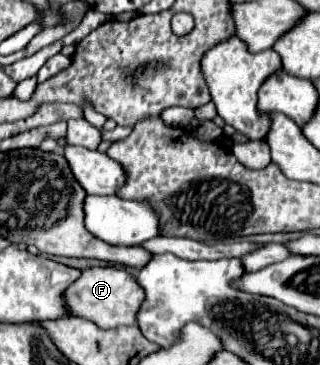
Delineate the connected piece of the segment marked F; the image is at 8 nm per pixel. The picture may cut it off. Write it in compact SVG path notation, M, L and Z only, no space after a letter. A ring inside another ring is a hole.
M93 266L81 272L81 276L63 292L65 310L71 316L85 318L99 328L117 328L117 326L131 326L135 324L135 312L143 302L143 288L135 282L135 278L123 270L113 266Z

